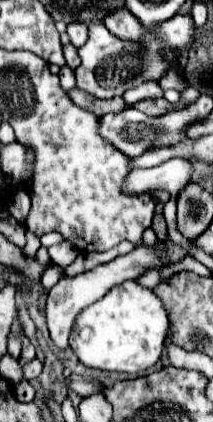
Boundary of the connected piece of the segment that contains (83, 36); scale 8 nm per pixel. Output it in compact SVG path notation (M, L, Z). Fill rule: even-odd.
M69 24L67 26L67 34L69 34L69 40L75 48L83 46L85 40L87 40L87 26L85 24Z

